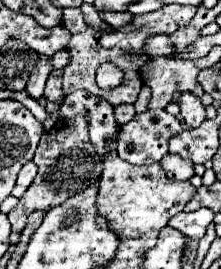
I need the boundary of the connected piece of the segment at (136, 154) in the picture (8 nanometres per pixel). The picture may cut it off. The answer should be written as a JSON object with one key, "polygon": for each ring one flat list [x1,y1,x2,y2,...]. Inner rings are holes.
{"polygon":[[147,110,121,126,117,154,131,164,153,164,167,154,169,140,183,132,179,118,165,110]]}

